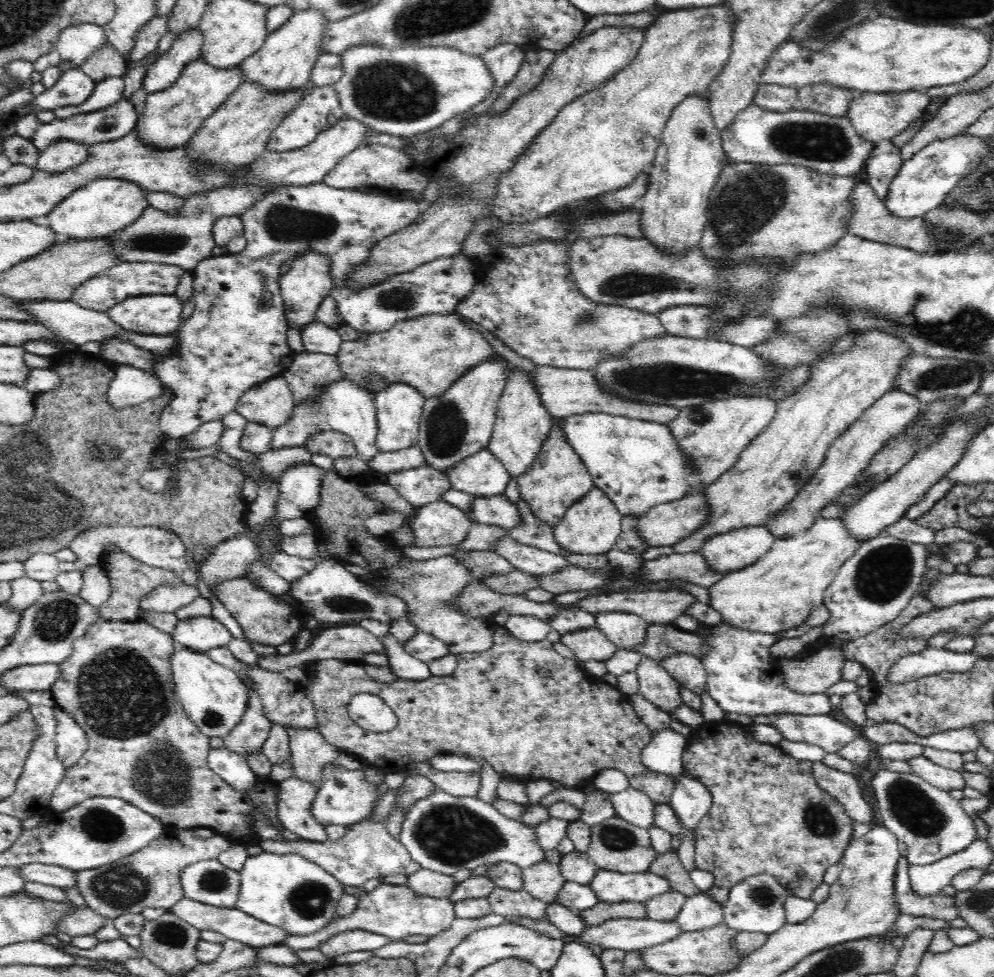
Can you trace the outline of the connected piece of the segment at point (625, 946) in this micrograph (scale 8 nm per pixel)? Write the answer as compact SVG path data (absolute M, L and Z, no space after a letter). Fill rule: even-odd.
M648 917L617 918L600 925L587 926L578 938L587 947L595 944L604 949L616 948L628 953L675 940L674 938L682 933L682 927L675 920L655 921Z

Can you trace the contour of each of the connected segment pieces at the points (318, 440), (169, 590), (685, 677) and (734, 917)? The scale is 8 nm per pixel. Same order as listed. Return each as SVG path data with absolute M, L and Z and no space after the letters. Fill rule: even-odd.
M326 430L326 432L318 432L314 434L306 444L302 444L310 451L310 455L314 453L322 453L330 458L348 458L348 456L359 456L354 441L347 434Z
M183 581L170 586L158 586L142 598L140 614L176 613L180 608L194 602L193 600L200 595L201 592L196 586L190 586Z
M674 653L662 660L662 667L680 683L700 696L706 691L706 671L702 661L692 654Z
M758 874L758 876L744 878L731 890L728 895L729 899L723 904L723 922L726 926L740 932L772 934L787 923L784 902L790 894L790 890L780 885L770 874Z

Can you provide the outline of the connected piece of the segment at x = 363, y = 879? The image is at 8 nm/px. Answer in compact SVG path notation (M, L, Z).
M363 820L355 823L347 829L347 836L342 841L324 843L309 842L306 840L288 840L277 842L276 840L259 840L258 845L264 852L271 854L300 854L324 868L331 876L335 877L342 885L352 888L363 888L368 880L402 874L410 877L421 870L417 862L400 843L400 838L394 839L388 833L385 824L373 823Z

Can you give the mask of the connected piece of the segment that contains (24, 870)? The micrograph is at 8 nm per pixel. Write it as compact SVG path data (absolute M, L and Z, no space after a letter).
M26 864L19 868L19 874L25 882L38 882L66 889L77 887L77 872L49 864Z

